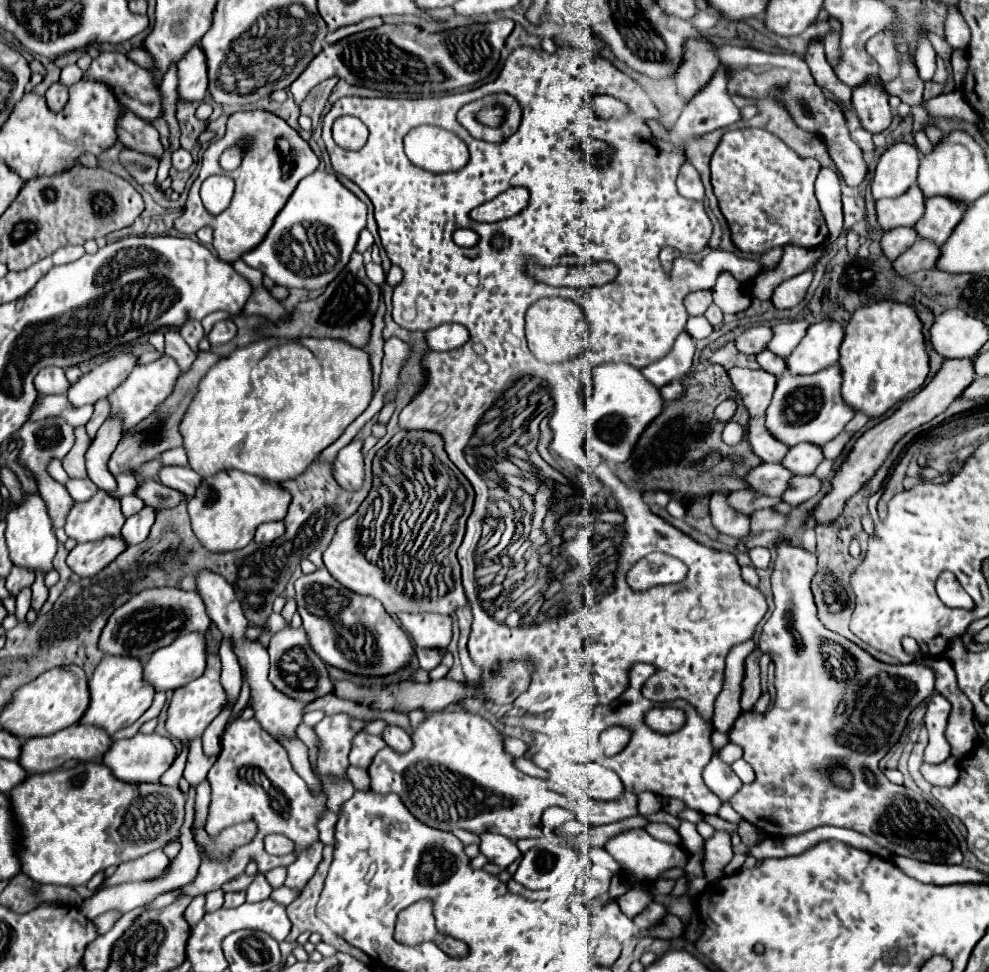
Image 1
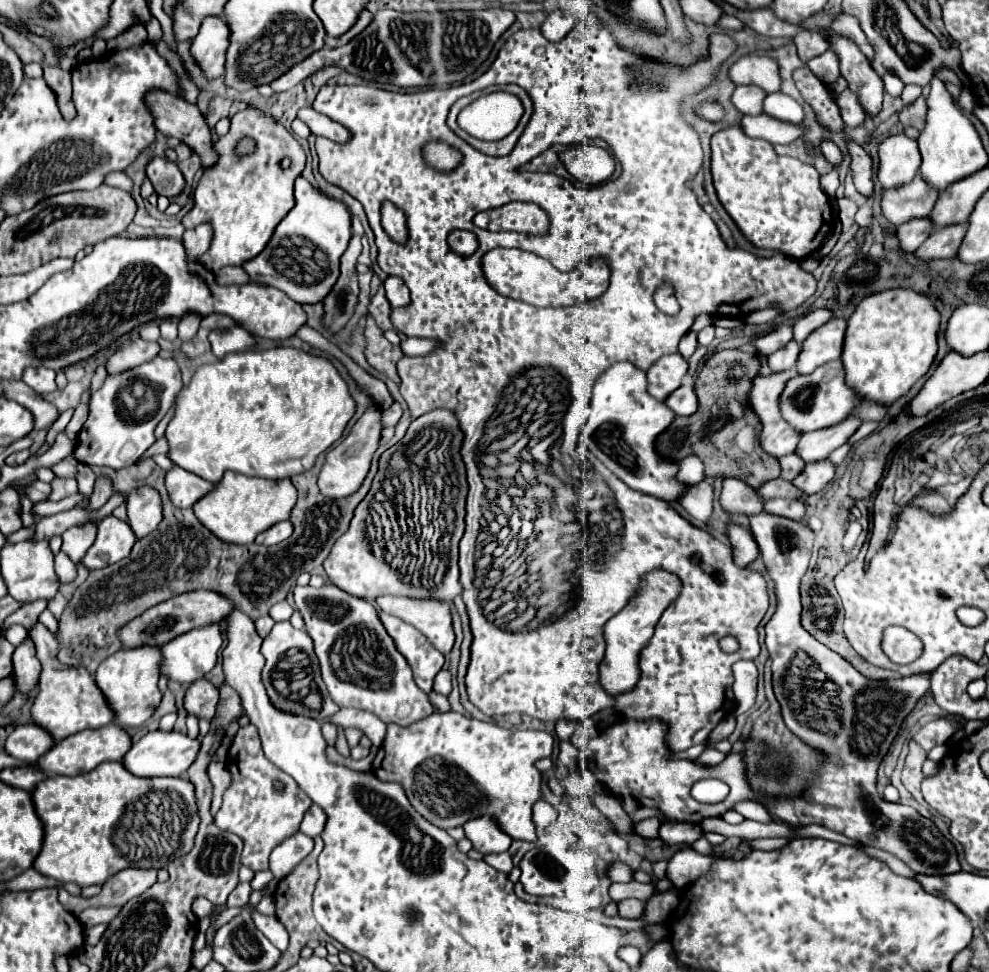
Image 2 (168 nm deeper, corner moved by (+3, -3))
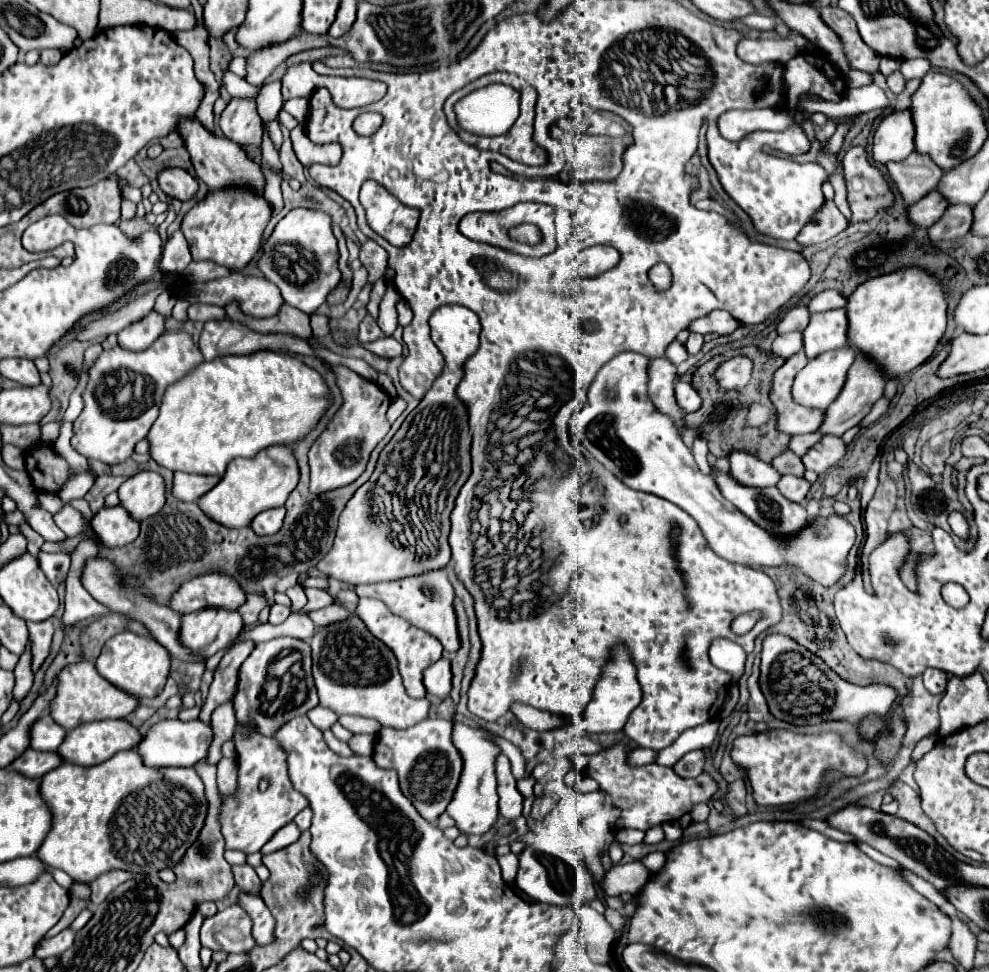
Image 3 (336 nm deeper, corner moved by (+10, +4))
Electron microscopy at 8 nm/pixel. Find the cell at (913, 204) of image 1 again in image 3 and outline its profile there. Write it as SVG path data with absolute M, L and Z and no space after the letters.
M912 152L902 162L886 164L886 168L906 206L916 204L920 198L932 192L944 174L940 168L936 168L936 164L932 164L932 160L928 160L928 156L920 156L918 152Z

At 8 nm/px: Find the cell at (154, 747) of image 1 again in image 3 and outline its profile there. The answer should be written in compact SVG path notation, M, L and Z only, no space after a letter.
M162 720L148 728L142 736L140 744L136 746L138 754L142 756L146 766L152 768L166 768L166 766L194 766L208 754L208 746L212 742L212 728L200 720L182 722L182 720Z

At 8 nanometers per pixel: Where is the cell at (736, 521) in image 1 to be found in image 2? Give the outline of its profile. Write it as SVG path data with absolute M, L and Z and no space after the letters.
M727 477L723 481L723 493L721 493L721 505L731 513L759 513L763 511L765 499L759 499L759 493L749 487L743 479Z

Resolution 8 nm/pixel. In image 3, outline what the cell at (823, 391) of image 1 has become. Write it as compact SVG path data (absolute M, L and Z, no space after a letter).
M844 346L840 350L824 352L818 358L810 360L794 378L794 402L804 408L816 408L824 412L840 394L854 358L854 348Z

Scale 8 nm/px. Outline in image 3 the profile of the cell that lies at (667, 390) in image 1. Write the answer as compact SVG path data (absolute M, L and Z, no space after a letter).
M678 380L676 388L674 388L674 394L676 394L676 404L680 406L682 412L694 412L694 410L700 408L700 396L692 388L692 384Z

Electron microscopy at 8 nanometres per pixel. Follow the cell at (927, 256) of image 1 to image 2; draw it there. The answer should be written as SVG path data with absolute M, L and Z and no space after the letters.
M967 223L965 225L947 225L947 227L939 227L935 231L935 235L931 235L927 239L927 243L923 243L915 255L919 259L931 261L931 259L947 259L947 257L955 257L957 255L957 247L961 245L963 237L967 233Z

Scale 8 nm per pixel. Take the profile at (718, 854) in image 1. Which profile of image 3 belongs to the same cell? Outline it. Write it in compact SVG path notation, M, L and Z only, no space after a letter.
M666 822L666 824L662 824L662 828L666 834L666 840L674 840L674 842L682 840L682 828L678 822Z

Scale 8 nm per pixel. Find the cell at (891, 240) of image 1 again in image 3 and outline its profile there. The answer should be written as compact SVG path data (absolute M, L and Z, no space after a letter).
M934 190L928 196L924 196L924 200L920 200L918 204L908 206L908 222L914 228L930 228L948 208L948 202Z

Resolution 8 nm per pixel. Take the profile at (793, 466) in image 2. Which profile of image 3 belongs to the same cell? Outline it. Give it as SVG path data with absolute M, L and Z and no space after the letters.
M816 432L812 434L804 434L804 436L794 436L790 442L788 442L788 450L794 452L796 456L804 456L822 436L816 436Z

